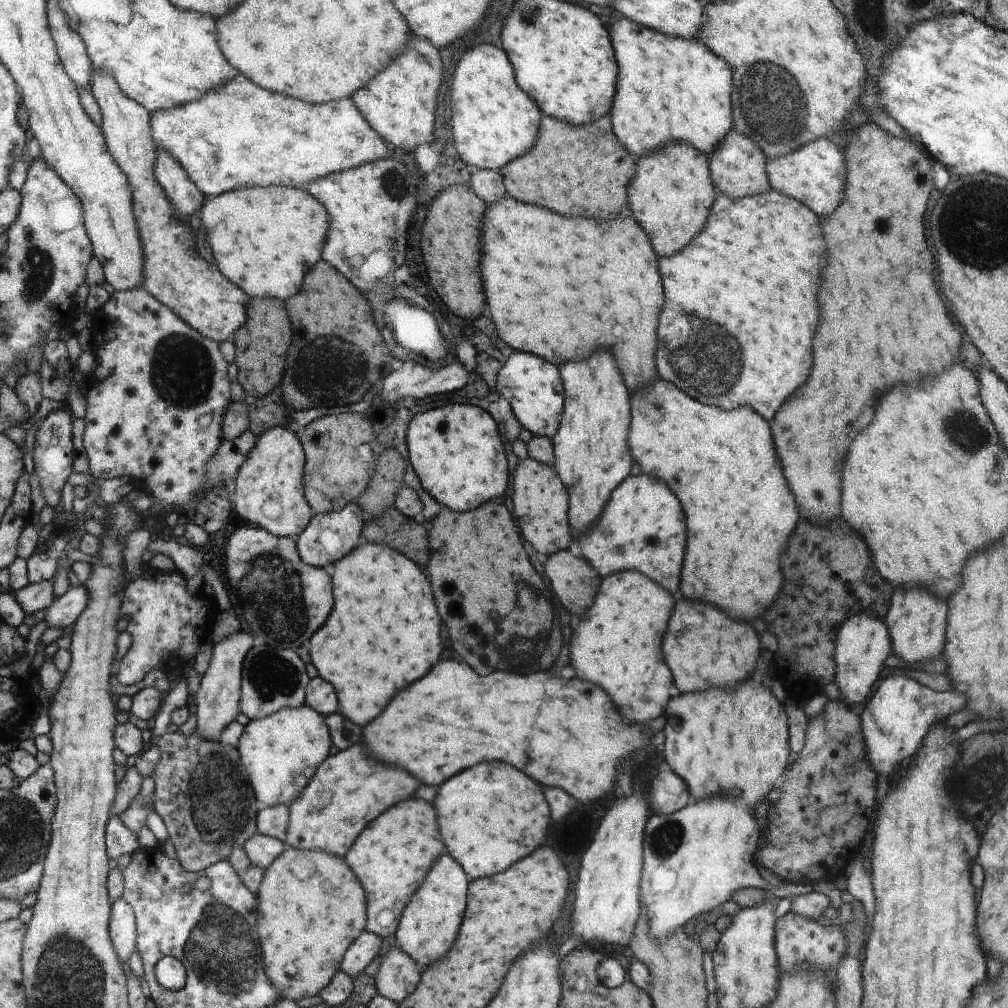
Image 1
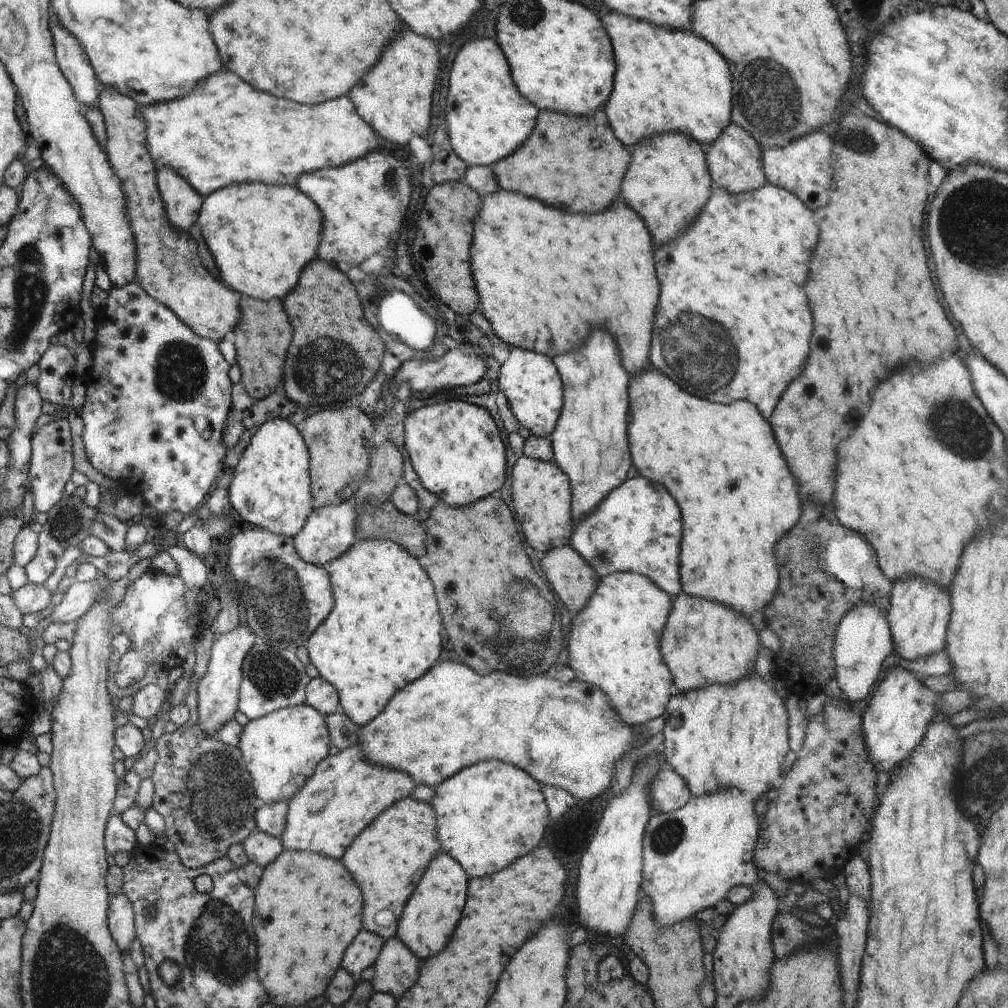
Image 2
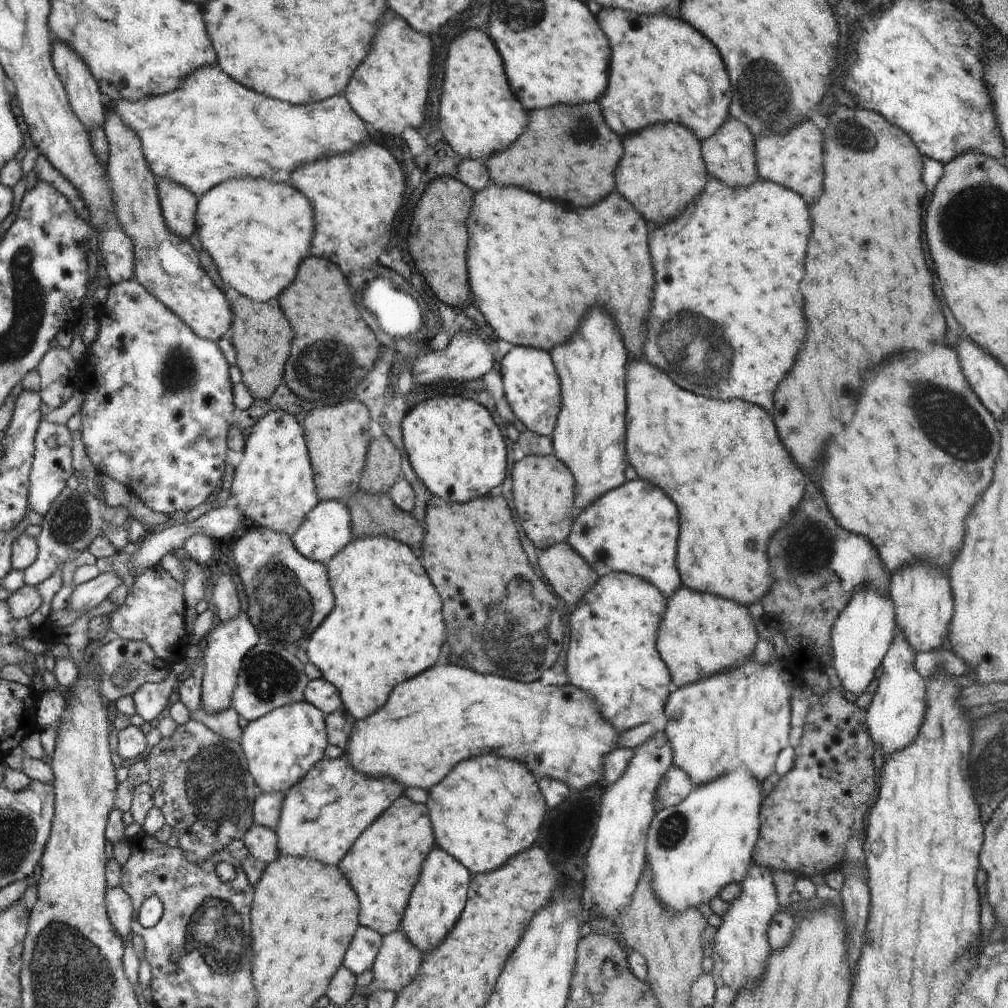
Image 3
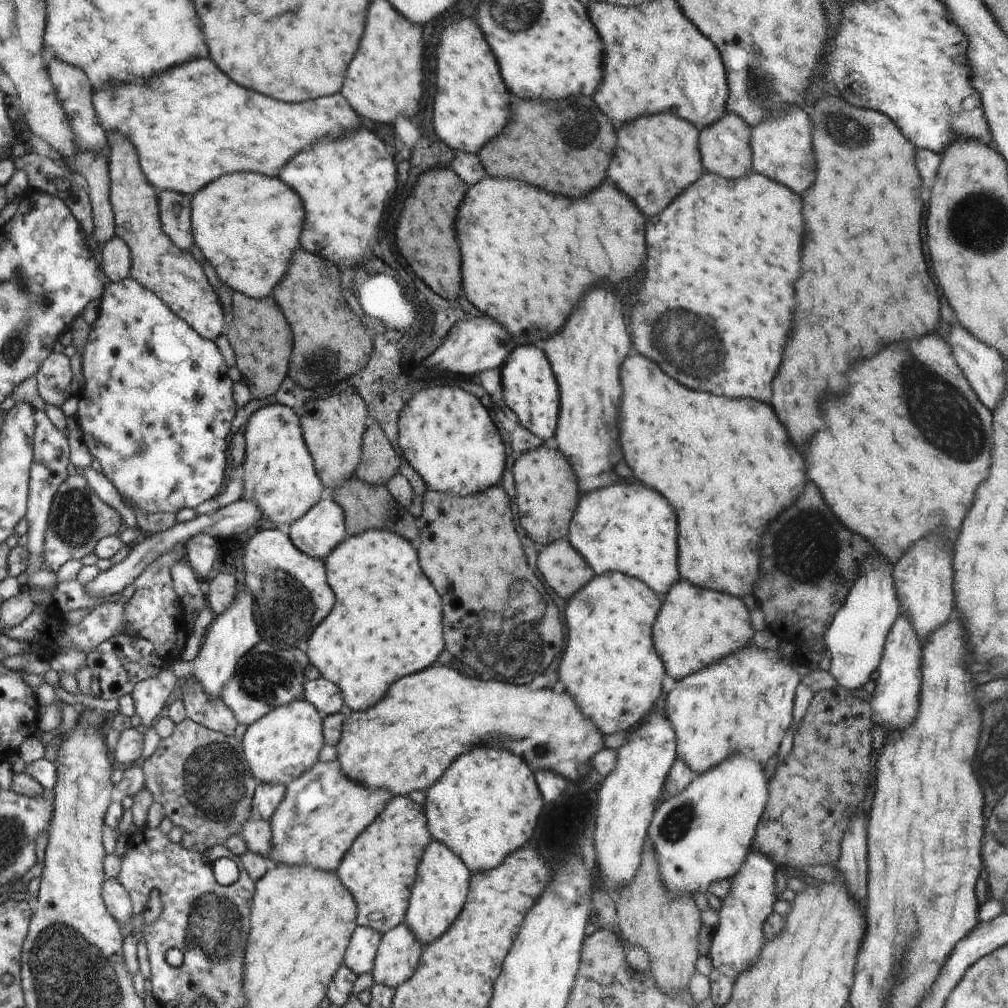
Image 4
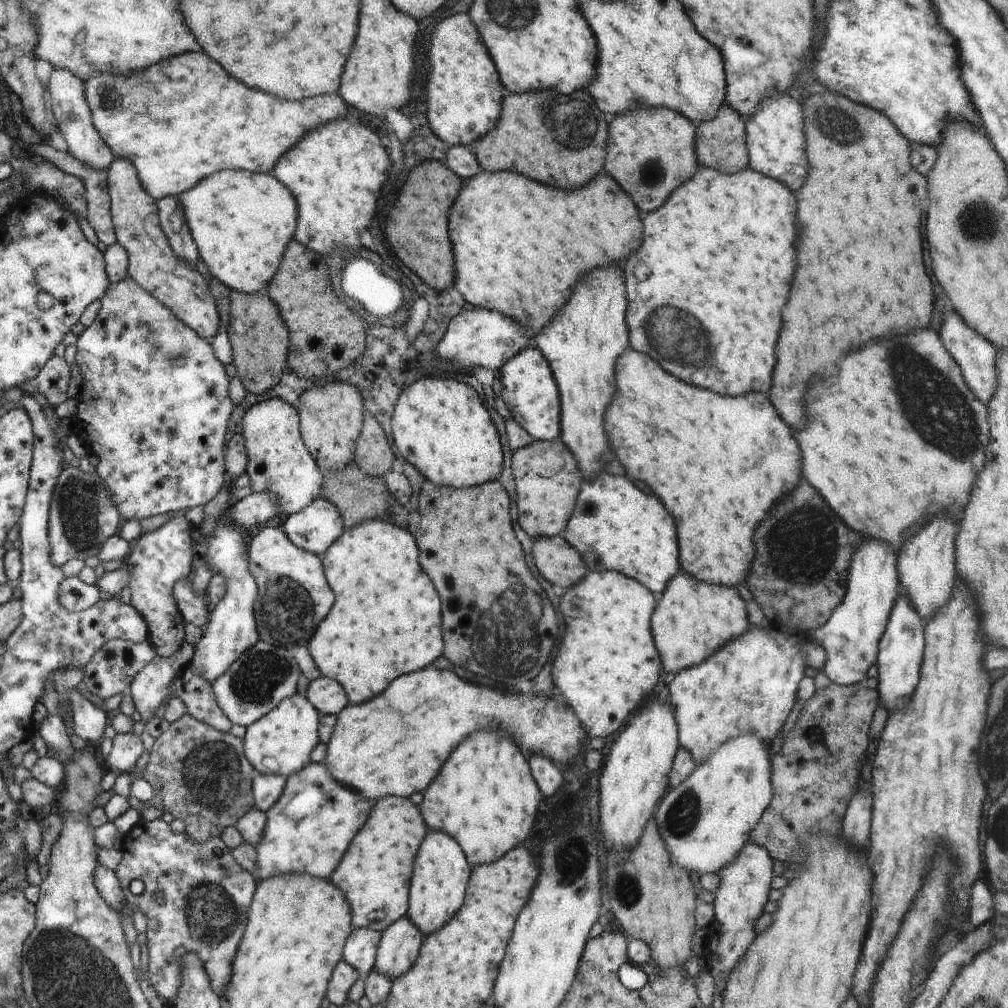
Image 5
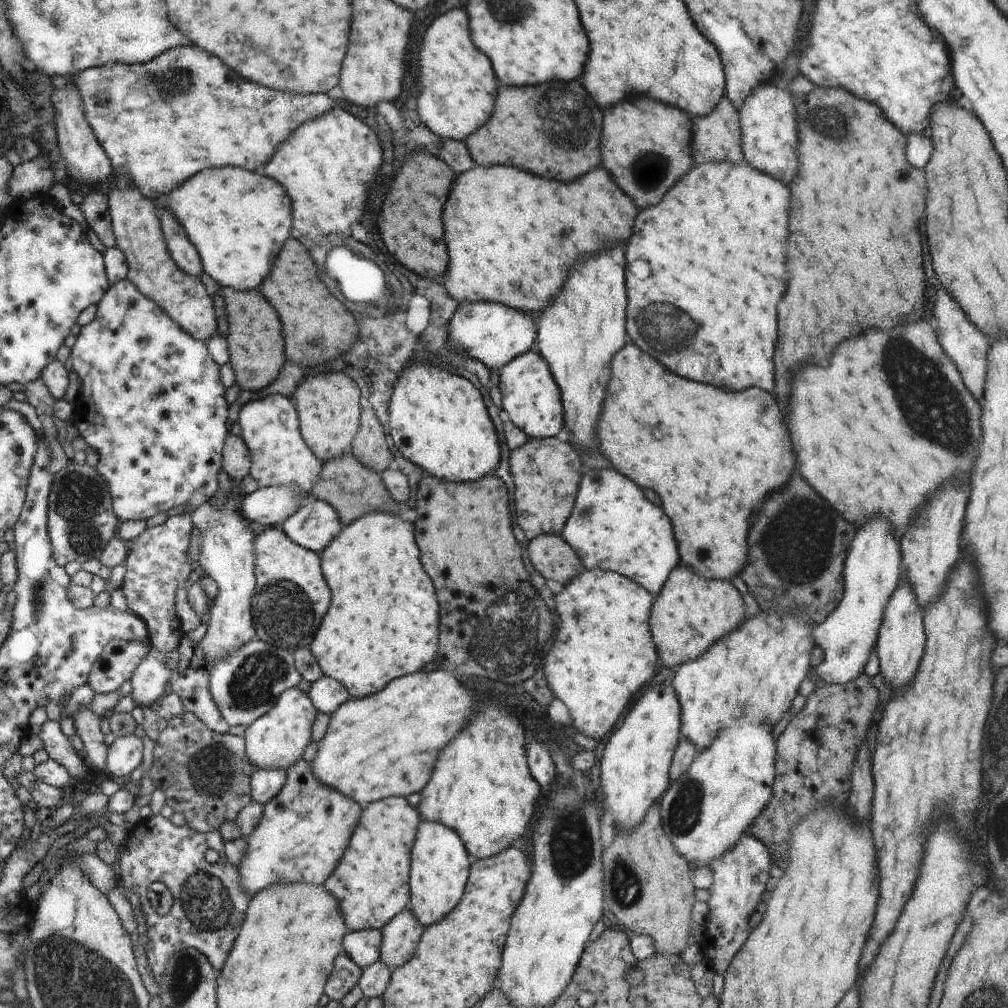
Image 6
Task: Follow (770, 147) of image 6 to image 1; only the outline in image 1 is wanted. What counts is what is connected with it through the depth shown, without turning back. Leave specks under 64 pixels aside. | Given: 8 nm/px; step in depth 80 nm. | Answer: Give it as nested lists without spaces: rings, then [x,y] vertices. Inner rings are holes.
[[[816,140],[801,149],[778,159],[768,159],[765,166],[770,188],[802,202],[812,212],[830,214],[844,200],[844,182],[846,182],[846,162],[844,156],[836,150],[830,140]]]

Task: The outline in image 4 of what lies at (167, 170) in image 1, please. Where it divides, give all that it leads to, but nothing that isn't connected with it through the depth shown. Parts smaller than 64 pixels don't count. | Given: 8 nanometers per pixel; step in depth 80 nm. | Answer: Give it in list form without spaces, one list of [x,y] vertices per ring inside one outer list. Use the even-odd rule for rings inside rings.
[[[159,191],[159,217],[168,238],[185,251],[194,244],[194,229],[190,228],[191,200],[176,191]]]

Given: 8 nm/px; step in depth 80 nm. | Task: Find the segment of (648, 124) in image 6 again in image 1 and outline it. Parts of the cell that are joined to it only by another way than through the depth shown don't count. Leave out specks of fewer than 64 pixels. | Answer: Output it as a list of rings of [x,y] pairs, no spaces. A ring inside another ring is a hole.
[[[675,140],[667,147],[660,147],[658,151],[652,151],[648,155],[636,158],[636,176],[627,188],[627,200],[628,202],[632,200],[632,204],[628,204],[632,208],[630,214],[634,214],[636,220],[640,220],[640,224],[644,224],[647,235],[651,236],[651,243],[655,245],[656,252],[661,257],[672,256],[674,252],[682,250],[706,226],[710,206],[716,198],[706,155],[688,143],[678,143]]]

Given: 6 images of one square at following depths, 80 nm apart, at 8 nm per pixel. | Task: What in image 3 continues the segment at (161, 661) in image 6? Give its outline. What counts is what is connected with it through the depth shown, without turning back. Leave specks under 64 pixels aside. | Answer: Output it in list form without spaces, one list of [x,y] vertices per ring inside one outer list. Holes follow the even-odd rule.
[[[168,676],[160,683],[145,683],[134,695],[134,705],[136,714],[140,715],[144,721],[156,724],[157,718],[164,711],[170,696],[176,687],[176,677]]]

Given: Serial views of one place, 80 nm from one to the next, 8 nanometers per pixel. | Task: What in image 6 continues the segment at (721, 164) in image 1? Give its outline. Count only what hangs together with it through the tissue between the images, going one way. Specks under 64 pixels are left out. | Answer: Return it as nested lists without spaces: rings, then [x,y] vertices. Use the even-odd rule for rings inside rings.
[[[727,96],[709,115],[691,118],[695,131],[691,155],[698,165],[720,161],[736,164],[745,162],[739,111]]]

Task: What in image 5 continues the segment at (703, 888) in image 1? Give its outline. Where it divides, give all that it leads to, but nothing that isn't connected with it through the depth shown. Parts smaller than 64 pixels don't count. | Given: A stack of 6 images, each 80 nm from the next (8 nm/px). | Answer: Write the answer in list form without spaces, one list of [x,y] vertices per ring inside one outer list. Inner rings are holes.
[[[740,735],[738,738],[729,740],[728,744],[724,744],[724,748],[720,748],[720,752],[716,752],[716,756],[712,756],[712,760],[704,762],[702,766],[697,764],[695,769],[688,775],[688,778],[686,778],[684,782],[681,782],[668,792],[664,797],[663,802],[660,803],[659,811],[656,812],[655,823],[659,829],[660,836],[663,837],[665,847],[667,848],[669,856],[671,857],[671,862],[674,865],[692,873],[692,876],[700,878],[700,875],[715,875],[716,873],[720,873],[731,863],[734,863],[737,857],[740,856],[745,844],[749,841],[749,834],[752,832],[752,829],[757,826],[760,817],[764,814],[766,808],[768,808],[773,795],[769,749],[770,748],[768,747],[768,750],[766,750],[766,746],[764,746],[760,740],[756,740],[752,735]]]

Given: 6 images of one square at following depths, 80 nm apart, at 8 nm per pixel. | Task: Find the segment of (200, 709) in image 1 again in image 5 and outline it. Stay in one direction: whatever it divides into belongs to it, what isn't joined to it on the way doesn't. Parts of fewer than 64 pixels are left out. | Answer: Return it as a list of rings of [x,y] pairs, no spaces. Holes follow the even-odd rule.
[[[230,522],[218,524],[212,536],[207,539],[205,547],[208,551],[204,560],[212,570],[218,569],[216,574],[222,575],[226,581],[227,591],[223,599],[211,607],[207,626],[204,626],[203,635],[195,643],[195,653],[189,662],[191,668],[210,684],[220,679],[231,668],[231,664],[259,642],[261,636],[258,631],[258,621],[255,619],[255,600],[259,596],[258,585],[249,573],[247,563],[246,543],[240,531]]]

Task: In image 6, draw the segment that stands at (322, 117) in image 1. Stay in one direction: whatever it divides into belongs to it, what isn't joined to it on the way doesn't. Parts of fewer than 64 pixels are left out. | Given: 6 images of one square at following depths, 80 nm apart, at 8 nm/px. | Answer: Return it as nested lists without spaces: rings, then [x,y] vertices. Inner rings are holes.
[[[186,45],[185,47],[176,47],[175,49],[162,52],[160,56],[153,58],[146,63],[132,63],[130,66],[124,63],[114,63],[112,66],[103,66],[82,71],[72,80],[75,87],[83,96],[83,105],[86,112],[88,124],[94,129],[95,135],[99,139],[99,143],[103,145],[103,149],[110,157],[112,164],[115,164],[117,171],[126,171],[129,176],[129,183],[140,189],[145,197],[153,199],[156,203],[158,198],[168,196],[174,189],[177,189],[182,182],[190,180],[194,174],[204,169],[213,169],[214,167],[240,167],[248,169],[252,172],[262,172],[262,168],[266,167],[266,162],[270,162],[270,158],[274,156],[274,152],[279,150],[282,144],[300,125],[308,121],[314,121],[319,116],[328,114],[332,109],[338,108],[336,101],[328,97],[326,93],[316,94],[288,94],[288,92],[276,92],[276,90],[268,90],[264,86],[258,86],[248,80],[244,80],[240,74],[236,74],[234,70],[230,70],[228,65],[222,62],[217,56],[206,52],[204,49],[198,48],[196,45]]]

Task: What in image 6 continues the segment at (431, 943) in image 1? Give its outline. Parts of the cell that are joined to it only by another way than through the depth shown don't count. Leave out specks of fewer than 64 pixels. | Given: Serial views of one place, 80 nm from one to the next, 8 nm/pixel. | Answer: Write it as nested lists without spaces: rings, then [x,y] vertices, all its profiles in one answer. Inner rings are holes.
[[[427,821],[419,822],[415,843],[411,850],[409,870],[409,908],[424,924],[434,924],[444,918],[460,902],[468,878],[470,860],[463,840],[446,825]]]

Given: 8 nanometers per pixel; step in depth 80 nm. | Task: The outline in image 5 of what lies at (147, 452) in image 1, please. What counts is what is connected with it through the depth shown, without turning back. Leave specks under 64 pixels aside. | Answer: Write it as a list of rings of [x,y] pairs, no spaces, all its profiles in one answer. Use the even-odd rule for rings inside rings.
[[[130,275],[112,283],[107,288],[101,302],[101,308],[92,324],[77,336],[75,360],[80,366],[84,378],[82,398],[77,404],[77,412],[73,416],[71,432],[75,433],[83,446],[98,456],[96,472],[114,493],[114,504],[119,508],[120,516],[125,520],[140,520],[149,516],[174,513],[182,508],[204,506],[210,502],[224,486],[224,440],[230,414],[234,406],[228,398],[228,376],[224,366],[216,356],[210,341],[201,337],[194,329],[183,323],[160,299],[145,291]]]

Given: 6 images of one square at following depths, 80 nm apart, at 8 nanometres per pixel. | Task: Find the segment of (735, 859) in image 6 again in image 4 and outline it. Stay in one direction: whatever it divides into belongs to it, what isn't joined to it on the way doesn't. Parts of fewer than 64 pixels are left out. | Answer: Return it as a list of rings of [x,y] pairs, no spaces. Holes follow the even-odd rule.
[[[749,852],[740,872],[733,877],[731,891],[722,900],[719,912],[719,924],[714,938],[711,940],[711,949],[707,954],[712,958],[712,971],[709,981],[711,984],[711,999],[715,1006],[724,1006],[730,1000],[732,988],[736,978],[746,972],[760,956],[762,944],[764,944],[764,921],[773,913],[775,892],[774,874],[777,872],[774,866],[762,853]]]

